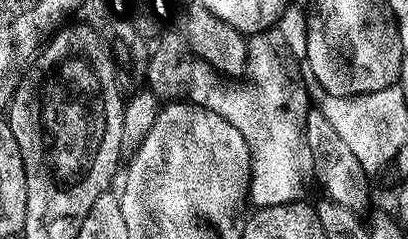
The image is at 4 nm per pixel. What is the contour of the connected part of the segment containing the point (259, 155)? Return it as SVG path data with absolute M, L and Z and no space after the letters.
M278 30L256 32L249 37L250 68L258 79L258 96L238 84L230 82L227 88L214 88L200 96L208 110L220 114L248 142L250 151L249 203L255 209L284 206L303 199L306 176L313 173L312 154L306 145L304 122L308 111L306 86L302 82L302 68L294 61L290 48Z

